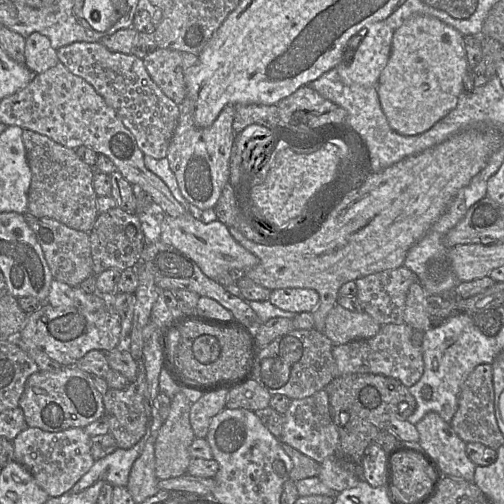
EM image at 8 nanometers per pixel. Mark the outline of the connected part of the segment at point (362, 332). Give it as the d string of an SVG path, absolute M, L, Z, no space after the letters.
M336 304L326 317L324 334L333 345L341 345L374 337L380 328L367 313L352 312Z

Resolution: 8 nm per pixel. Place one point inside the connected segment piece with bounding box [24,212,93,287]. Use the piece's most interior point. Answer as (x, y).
(67, 251)

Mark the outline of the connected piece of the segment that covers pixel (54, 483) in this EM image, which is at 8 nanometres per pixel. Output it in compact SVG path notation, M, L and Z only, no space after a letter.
M27 427L13 440L15 461L23 465L36 483L50 496L61 496L69 491L86 474L95 460L91 454L91 437L83 428L72 427L58 432L48 432L36 427Z

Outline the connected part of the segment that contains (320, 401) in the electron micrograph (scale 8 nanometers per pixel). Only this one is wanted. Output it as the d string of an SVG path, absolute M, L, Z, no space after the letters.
M325 389L314 395L291 400L290 406L283 415L283 426L280 443L286 443L307 457L321 464L330 456L337 456L340 436L334 424L329 396Z

